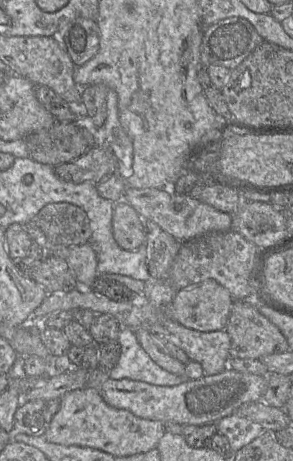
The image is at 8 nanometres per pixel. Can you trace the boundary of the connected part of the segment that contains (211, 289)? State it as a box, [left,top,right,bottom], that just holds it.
[164,279,234,332]

